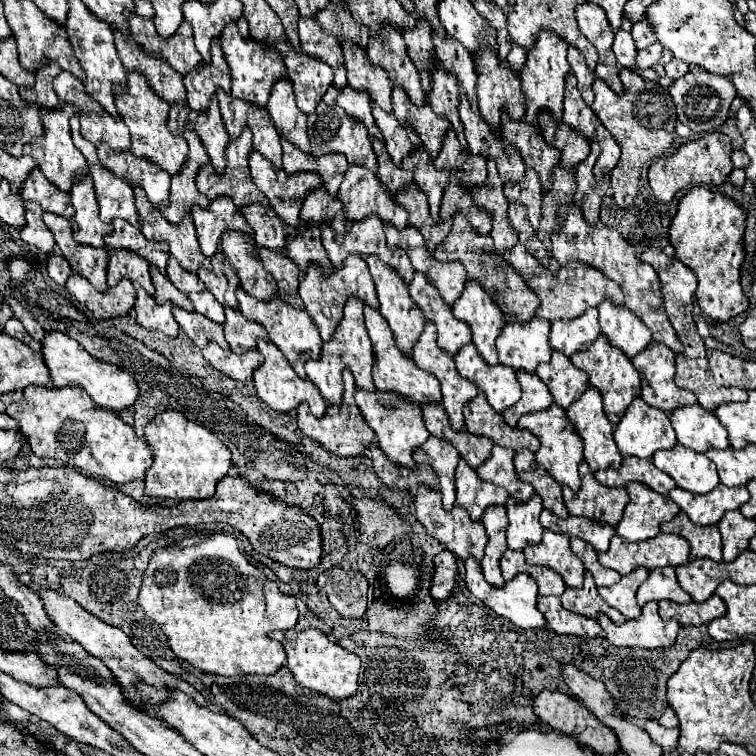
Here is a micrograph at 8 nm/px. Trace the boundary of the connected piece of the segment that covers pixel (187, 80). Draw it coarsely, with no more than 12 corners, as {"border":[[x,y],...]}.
{"border":[[212,45],[212,63],[188,73],[188,107],[206,111],[218,89],[230,93],[228,65]]}

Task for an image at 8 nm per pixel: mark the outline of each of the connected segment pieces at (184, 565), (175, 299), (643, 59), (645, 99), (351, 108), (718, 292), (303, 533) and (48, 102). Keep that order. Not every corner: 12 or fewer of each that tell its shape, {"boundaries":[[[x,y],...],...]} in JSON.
{"boundaries":[[[178,527],[138,605],[178,659],[276,673],[294,597],[232,535]],[[150,269],[160,305],[170,301],[192,311],[188,295],[172,285],[168,277]],[[652,43],[638,51],[638,69],[654,67],[662,45]],[[620,71],[624,95],[594,79],[592,111],[620,145],[612,199],[630,207],[644,163],[674,141],[660,83]],[[328,89],[324,103],[338,105],[368,133],[384,141],[376,129],[372,107],[364,93]],[[708,187],[678,203],[668,239],[714,321],[748,309],[746,215]],[[224,477],[182,521],[226,523],[286,567],[320,563],[316,521]],[[58,65],[40,69],[34,87],[20,91],[24,103],[38,109],[58,109],[52,81],[62,69]]]}

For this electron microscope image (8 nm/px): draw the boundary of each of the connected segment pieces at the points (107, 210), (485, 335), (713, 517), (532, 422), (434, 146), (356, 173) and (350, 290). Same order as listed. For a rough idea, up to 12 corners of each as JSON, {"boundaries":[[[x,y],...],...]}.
{"boundaries":[[[72,117],[72,141],[88,159],[100,219],[124,219],[140,229],[134,191],[98,161],[96,147]],[[474,281],[452,307],[472,331],[488,365],[496,361],[496,337],[504,317]],[[720,483],[706,495],[676,487],[670,499],[692,523],[716,525],[750,499],[746,487]],[[552,405],[518,421],[540,439],[536,463],[580,489],[580,437]],[[396,87],[394,117],[412,125],[434,161],[448,121],[436,117],[430,105],[416,109]],[[350,165],[340,185],[346,225],[376,215],[406,227],[408,213],[376,175]],[[348,257],[328,277],[308,269],[300,299],[330,341],[354,297],[378,309],[362,257]]]}

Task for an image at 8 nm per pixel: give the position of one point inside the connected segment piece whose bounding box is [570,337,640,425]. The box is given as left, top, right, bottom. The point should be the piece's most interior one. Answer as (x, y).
(613, 375)

